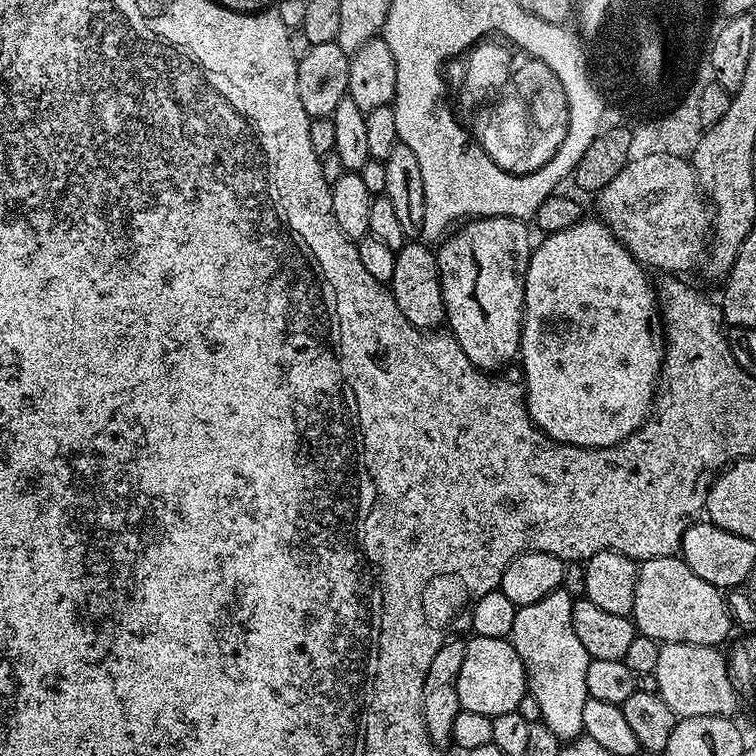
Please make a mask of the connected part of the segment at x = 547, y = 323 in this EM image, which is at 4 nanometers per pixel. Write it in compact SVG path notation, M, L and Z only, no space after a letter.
M585 218L571 224L566 230L547 233L544 241L537 243L532 250L532 257L526 270L524 279L524 325L520 335L520 350L518 364L524 367L524 399L528 405L530 418L536 427L546 433L552 440L560 444L569 444L579 448L609 448L621 444L628 437L633 436L644 421L649 419L654 408L654 364L652 368L652 335L656 328L652 323L658 320L658 301L654 280L649 269L645 268L626 250L619 238L608 228L607 224L599 218Z

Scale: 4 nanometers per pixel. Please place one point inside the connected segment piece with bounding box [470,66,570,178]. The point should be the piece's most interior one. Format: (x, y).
(506, 133)

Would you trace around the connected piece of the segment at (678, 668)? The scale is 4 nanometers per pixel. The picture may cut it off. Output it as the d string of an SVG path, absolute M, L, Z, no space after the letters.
M660 644L655 670L657 692L662 702L674 710L676 717L733 715L732 711L736 708L736 700L738 701L738 688L735 683L732 685L728 664L720 651L719 647L711 644Z

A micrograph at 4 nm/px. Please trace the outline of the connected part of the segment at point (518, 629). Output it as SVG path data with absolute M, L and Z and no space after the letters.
M565 590L546 594L530 606L519 606L514 614L514 630L510 637L518 658L522 658L524 673L528 679L528 692L538 701L542 723L550 726L562 742L575 740L583 733L582 706L588 701L586 690L586 666L589 656L572 625L574 596Z

